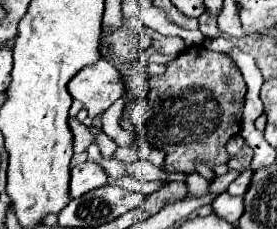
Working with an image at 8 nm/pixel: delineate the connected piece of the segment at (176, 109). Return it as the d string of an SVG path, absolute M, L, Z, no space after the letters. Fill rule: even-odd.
M191 46L183 50L173 62L167 64L167 72L161 76L151 78L151 94L145 108L145 114L141 116L141 122L137 124L137 136L147 140L157 150L165 152L165 166L167 172L179 172L189 174L195 172L197 162L205 162L207 166L215 164L227 164L229 154L225 150L227 142L239 134L241 130L241 116L243 116L243 102L245 102L245 82L235 66L235 62L219 52L211 52L203 46ZM225 76L231 78L231 84L225 84Z

